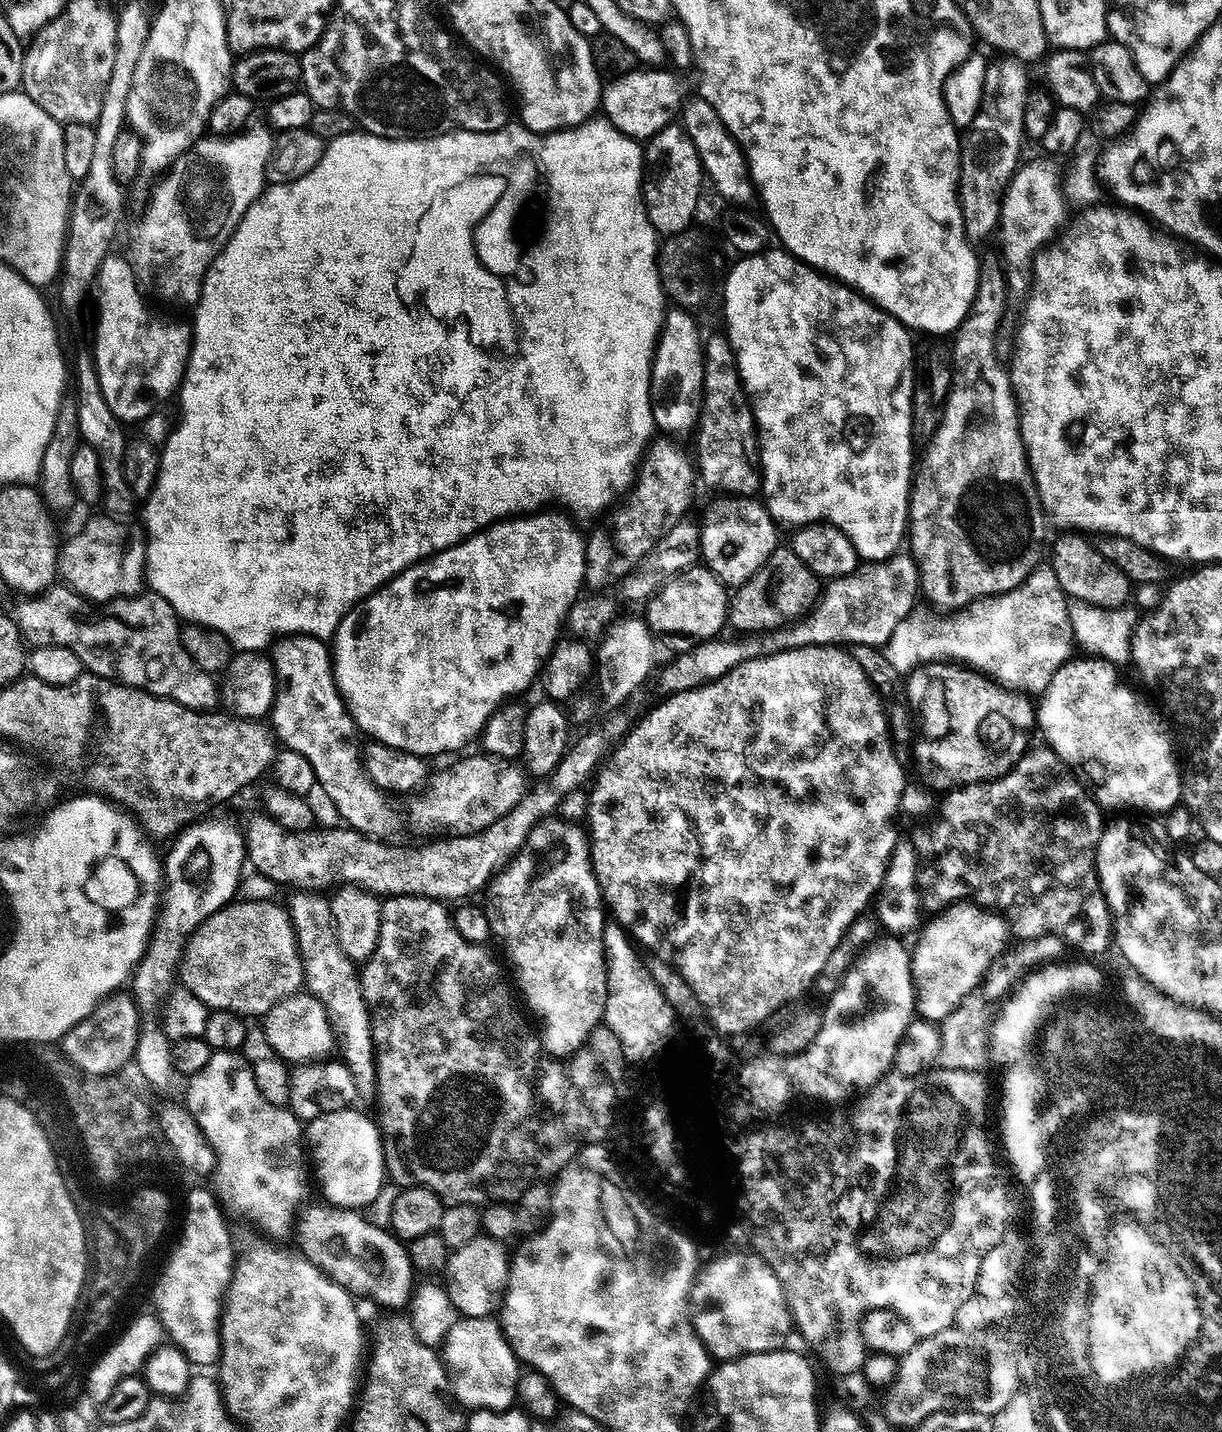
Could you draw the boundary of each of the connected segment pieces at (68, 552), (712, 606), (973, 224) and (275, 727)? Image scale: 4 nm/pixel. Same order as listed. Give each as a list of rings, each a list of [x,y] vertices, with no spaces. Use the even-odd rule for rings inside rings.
[[[97,514],[88,520],[68,541],[59,545],[56,554],[56,574],[59,583],[84,597],[96,606],[103,606],[109,600],[122,596],[137,595],[145,587],[143,535],[135,536],[124,522],[111,520]]]
[[[693,566],[682,570],[676,576],[672,576],[656,593],[646,602],[648,608],[642,612],[653,636],[659,638],[673,653],[685,652],[703,640],[714,640],[725,631],[728,622],[729,589],[723,582],[706,567]]]
[[[1007,54],[989,63],[982,82],[982,102],[974,122],[970,122],[960,142],[960,205],[964,229],[973,242],[997,231],[1003,196],[1011,178],[1022,163],[1020,147],[1026,144],[1023,115],[1026,114],[1030,88],[1026,64]]]
[[[284,636],[271,645],[270,659],[276,671],[276,700],[272,703],[270,727],[279,743],[289,752],[302,754],[306,762],[310,762],[310,770],[314,770],[316,784],[324,791],[324,796],[336,807],[347,827],[363,836],[381,842],[391,841],[392,824],[400,820],[398,813],[392,809],[389,793],[382,791],[368,776],[364,768],[362,755],[362,733],[356,727],[356,718],[349,714],[340,697],[336,685],[336,675],[332,673],[332,653],[329,645],[313,636]]]

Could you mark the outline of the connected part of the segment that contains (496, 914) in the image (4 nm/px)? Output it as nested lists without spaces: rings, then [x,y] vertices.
[[[549,818],[543,820],[542,822],[538,822],[538,826],[534,826],[534,830],[530,832],[528,837],[526,838],[526,842],[516,851],[516,855],[512,857],[511,860],[508,861],[507,864],[504,865],[503,868],[500,869],[499,872],[496,873],[495,876],[492,877],[491,880],[488,881],[488,887],[486,889],[486,895],[488,895],[488,904],[486,903],[486,911],[488,913],[488,921],[490,922],[490,926],[492,927],[495,939],[500,939],[502,943],[504,943],[504,952],[508,955],[508,960],[512,963],[512,968],[516,971],[516,984],[515,987],[518,989],[520,987],[520,992],[524,995],[524,1000],[528,1003],[528,1008],[530,1011],[536,1015],[536,1020],[540,1023],[540,1032],[538,1028],[538,1043],[543,1049],[545,1053],[549,1052],[549,1057],[552,1058],[568,1058],[573,1054],[579,1053],[581,1049],[580,1047],[587,1045],[589,1043],[592,1032],[601,1027],[602,1021],[604,1020],[604,1010],[606,1008],[606,998],[608,997],[608,962],[604,958],[604,926],[606,923],[606,905],[600,895],[600,887],[598,886],[598,882],[596,881],[596,875],[594,874],[594,870],[592,869],[592,855],[590,853],[590,841],[586,835],[585,829],[581,827],[580,824],[570,824],[566,820],[562,820],[559,818]]]

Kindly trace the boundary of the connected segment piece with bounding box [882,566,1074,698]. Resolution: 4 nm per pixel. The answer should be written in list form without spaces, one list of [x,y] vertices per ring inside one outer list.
[[[1041,566],[1035,568],[1014,590],[997,596],[983,596],[951,614],[930,616],[921,610],[913,611],[911,616],[902,618],[902,622],[894,626],[894,634],[890,634],[882,651],[886,662],[890,662],[890,666],[901,674],[913,672],[924,664],[955,662],[984,673],[1004,688],[1036,698],[1046,690],[1046,686],[1050,686],[1050,678],[1054,678],[1057,670],[1073,655],[1070,614],[1066,614],[1068,602],[1069,597],[1064,595],[1052,567]]]

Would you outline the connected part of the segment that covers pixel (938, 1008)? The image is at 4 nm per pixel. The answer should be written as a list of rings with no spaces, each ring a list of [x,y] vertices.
[[[977,902],[950,904],[931,919],[919,929],[916,945],[910,948],[912,985],[916,991],[916,1012],[925,1020],[939,1022],[966,994],[981,987],[988,968],[1009,947],[1010,924],[999,911]]]

